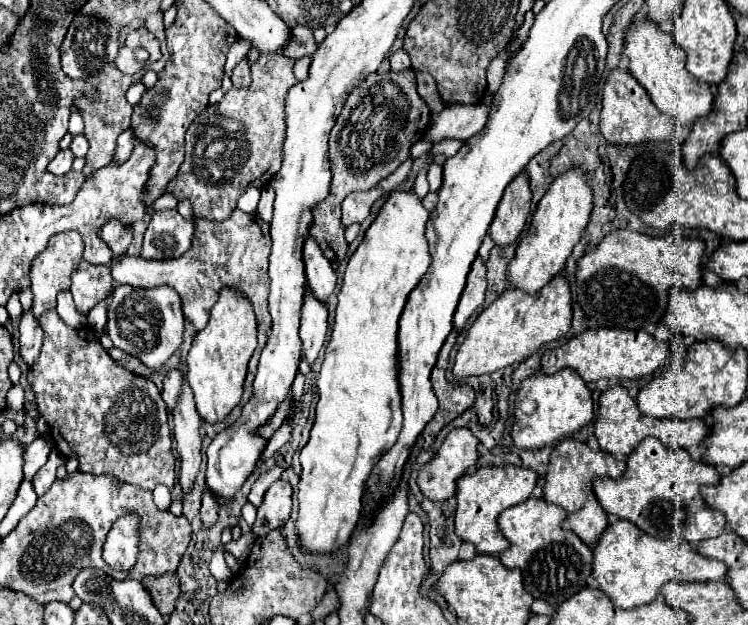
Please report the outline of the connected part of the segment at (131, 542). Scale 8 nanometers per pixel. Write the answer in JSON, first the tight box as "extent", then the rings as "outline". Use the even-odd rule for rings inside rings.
{"extent":[103,521,137,571],"outline":[[[117,521],[103,545],[103,559],[115,571],[129,571],[137,557],[137,523]]]}

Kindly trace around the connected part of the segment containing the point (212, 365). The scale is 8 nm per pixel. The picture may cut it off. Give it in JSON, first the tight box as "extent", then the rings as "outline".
{"extent":[187,287,257,421],"outline":[[[223,287],[219,299],[211,309],[211,319],[203,331],[193,339],[187,355],[187,381],[195,393],[199,415],[209,421],[223,421],[231,409],[241,401],[247,363],[257,347],[257,321],[251,301],[243,291]]]}

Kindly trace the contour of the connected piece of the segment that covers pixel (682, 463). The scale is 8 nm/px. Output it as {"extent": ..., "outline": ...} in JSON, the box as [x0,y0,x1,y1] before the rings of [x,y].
{"extent":[593,437,725,541],"outline":[[[645,437],[627,457],[627,467],[621,477],[595,477],[593,493],[607,515],[631,521],[641,531],[659,539],[697,541],[717,537],[725,531],[725,517],[707,509],[699,495],[701,485],[717,485],[719,473],[715,467],[703,465],[689,457],[687,451],[663,447],[655,437]]]}

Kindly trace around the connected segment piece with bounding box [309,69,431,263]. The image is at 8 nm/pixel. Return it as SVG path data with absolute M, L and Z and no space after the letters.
M413 69L369 73L365 81L349 93L343 111L329 133L329 163L333 173L329 195L313 207L313 225L309 229L309 235L317 239L329 261L339 263L347 253L345 227L339 225L343 199L351 191L373 189L383 177L391 175L405 159L409 159L413 141L423 139L429 121L431 113L425 101L417 95Z

